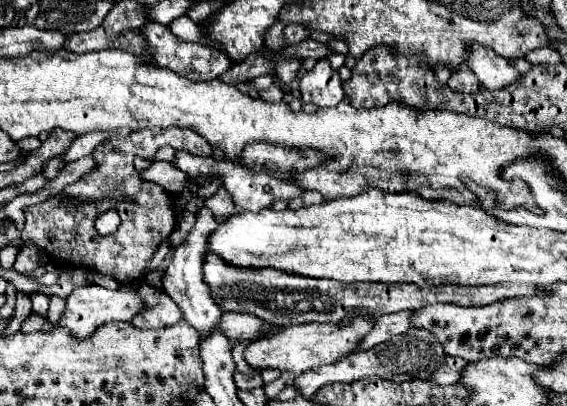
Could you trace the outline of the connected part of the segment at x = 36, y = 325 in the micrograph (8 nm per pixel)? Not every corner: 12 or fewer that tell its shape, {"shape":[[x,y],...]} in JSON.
{"shape":[[29,314],[21,332],[37,332],[47,320]]}

